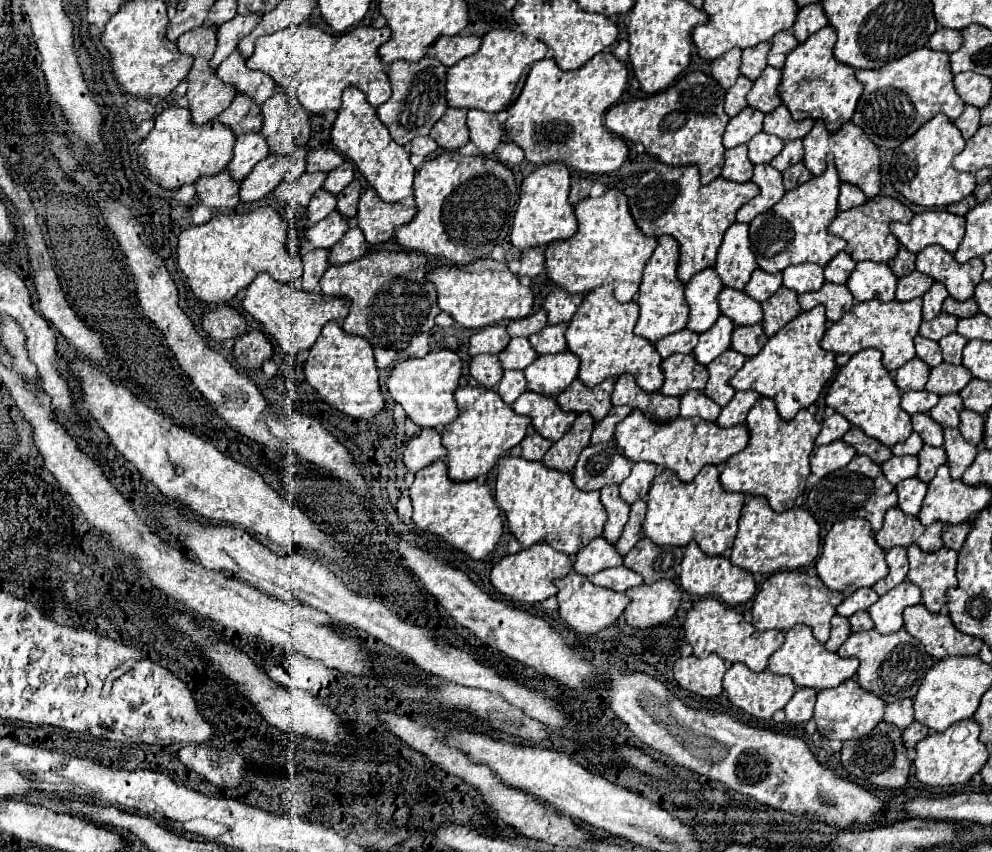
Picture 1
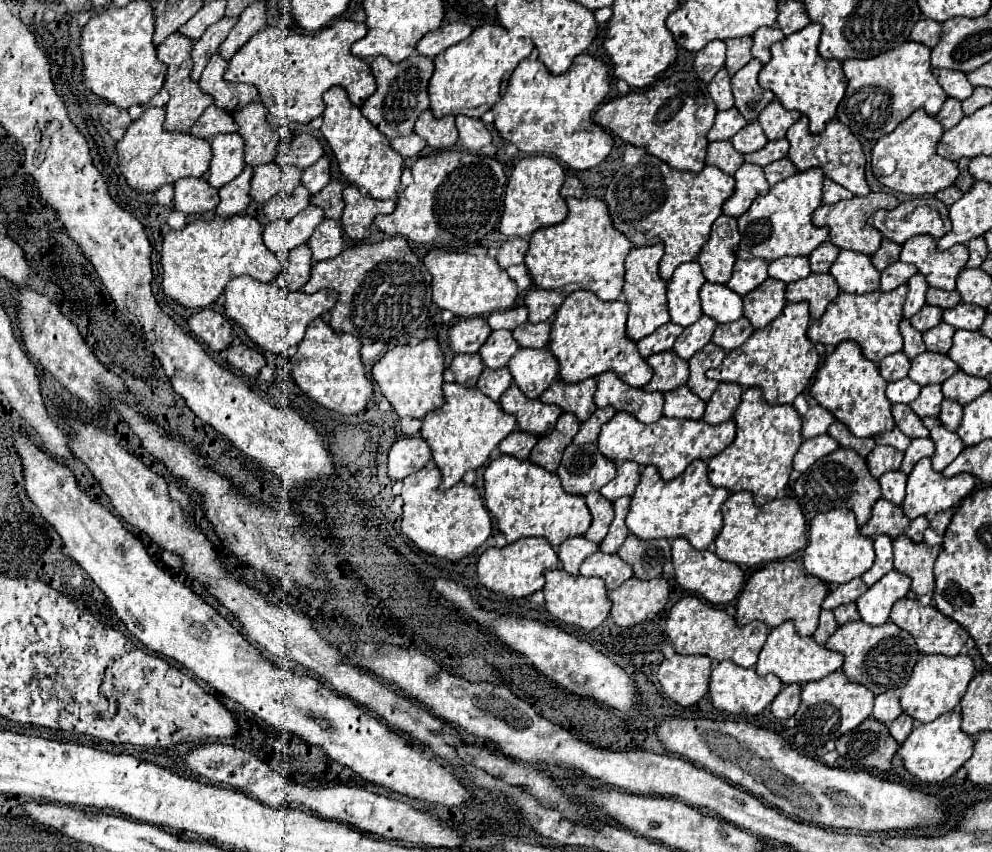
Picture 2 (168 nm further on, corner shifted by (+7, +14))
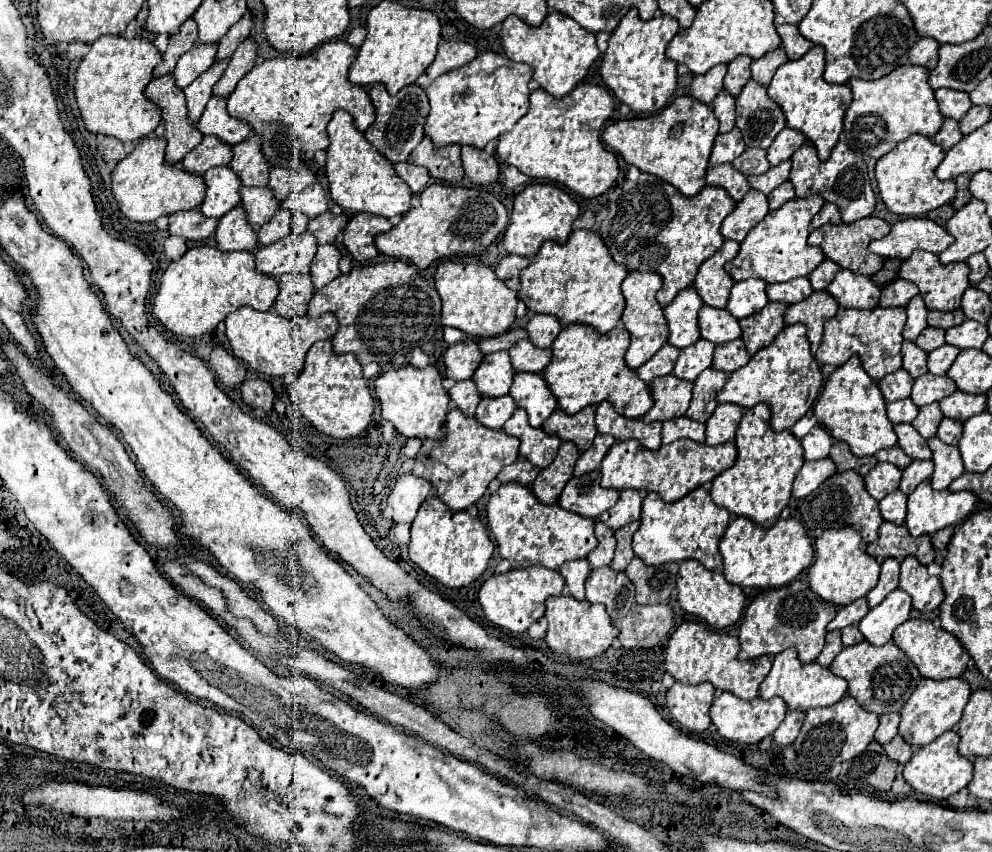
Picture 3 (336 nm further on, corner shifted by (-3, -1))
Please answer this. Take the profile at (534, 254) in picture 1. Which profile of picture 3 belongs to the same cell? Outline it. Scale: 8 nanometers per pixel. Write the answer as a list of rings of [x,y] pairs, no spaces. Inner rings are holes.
[[[506,256],[498,266],[496,266],[496,276],[512,290],[520,288],[520,272],[530,264],[528,258],[522,256]]]

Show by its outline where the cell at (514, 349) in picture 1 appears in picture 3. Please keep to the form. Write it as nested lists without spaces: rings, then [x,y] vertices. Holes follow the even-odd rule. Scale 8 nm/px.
[[[494,352],[484,356],[472,380],[476,382],[482,396],[504,396],[512,386],[514,374],[516,372],[508,360],[508,352]]]

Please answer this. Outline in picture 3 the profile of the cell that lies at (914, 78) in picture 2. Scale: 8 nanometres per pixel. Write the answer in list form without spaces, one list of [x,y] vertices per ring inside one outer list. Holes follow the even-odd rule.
[[[904,64],[878,80],[852,78],[848,86],[854,94],[854,100],[844,116],[844,138],[852,148],[876,160],[912,134],[924,134],[928,138],[936,136],[940,124],[944,122],[944,116],[940,116],[940,108],[936,104],[934,90],[928,84],[926,68]]]

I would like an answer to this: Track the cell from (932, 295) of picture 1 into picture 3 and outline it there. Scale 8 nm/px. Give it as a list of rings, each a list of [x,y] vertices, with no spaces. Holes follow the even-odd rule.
[[[916,296],[910,300],[910,304],[906,306],[906,312],[908,312],[908,322],[906,322],[906,328],[902,332],[902,336],[906,340],[916,340],[918,334],[926,328],[926,314],[928,314],[928,308],[922,300],[922,296]]]

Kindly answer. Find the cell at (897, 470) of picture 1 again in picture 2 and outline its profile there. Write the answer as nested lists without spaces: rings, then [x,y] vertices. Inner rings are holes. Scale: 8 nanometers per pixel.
[[[876,445],[874,451],[866,457],[866,465],[868,465],[868,471],[878,479],[886,471],[896,471],[898,465],[902,463],[902,457],[904,453],[894,447]]]

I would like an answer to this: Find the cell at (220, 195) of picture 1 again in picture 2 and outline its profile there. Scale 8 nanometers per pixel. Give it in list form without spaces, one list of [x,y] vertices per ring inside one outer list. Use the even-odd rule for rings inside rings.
[[[178,179],[174,183],[174,209],[188,215],[202,215],[214,211],[218,205],[218,191],[206,185],[206,179]]]

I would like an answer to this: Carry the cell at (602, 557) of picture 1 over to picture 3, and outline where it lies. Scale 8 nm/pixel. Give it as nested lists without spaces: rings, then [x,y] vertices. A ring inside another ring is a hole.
[[[586,558],[574,560],[574,562],[570,560],[568,564],[560,566],[560,574],[564,576],[568,590],[576,600],[584,600],[584,582],[586,582],[590,572],[592,572],[592,568],[590,568]]]

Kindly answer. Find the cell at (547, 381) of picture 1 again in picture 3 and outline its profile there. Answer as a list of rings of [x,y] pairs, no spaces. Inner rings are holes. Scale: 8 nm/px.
[[[516,372],[510,386],[510,396],[520,408],[528,412],[530,426],[534,428],[540,428],[546,416],[550,416],[558,406],[556,396],[552,396],[552,390],[548,388],[544,376],[538,372]]]

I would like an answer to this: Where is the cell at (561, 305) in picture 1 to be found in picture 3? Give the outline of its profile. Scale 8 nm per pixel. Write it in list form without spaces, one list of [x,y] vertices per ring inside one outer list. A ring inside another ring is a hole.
[[[534,314],[530,318],[530,322],[526,324],[526,330],[528,330],[528,338],[538,348],[550,348],[562,330],[562,324],[560,324],[560,320],[556,320],[556,316]]]

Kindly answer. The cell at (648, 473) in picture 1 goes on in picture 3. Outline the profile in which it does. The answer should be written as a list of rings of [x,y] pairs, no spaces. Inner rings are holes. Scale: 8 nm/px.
[[[628,488],[628,490],[620,492],[618,504],[612,506],[608,512],[600,514],[598,520],[608,524],[610,528],[618,530],[634,520],[640,520],[640,510],[642,510],[642,494],[634,488]]]

